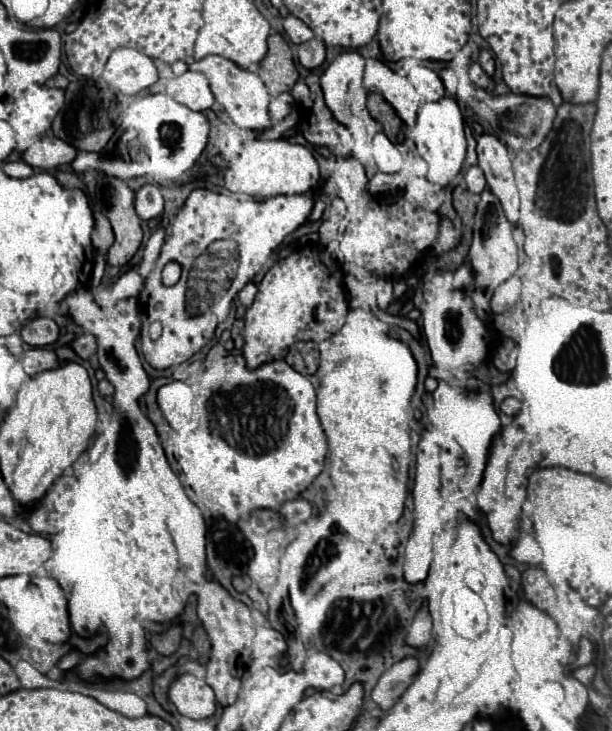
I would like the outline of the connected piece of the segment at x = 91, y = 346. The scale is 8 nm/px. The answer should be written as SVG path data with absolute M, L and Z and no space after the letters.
M82 334L80 338L76 338L76 340L72 342L72 348L76 350L76 354L78 354L80 358L90 358L92 354L96 354L96 348L98 348L96 336L92 336L92 334Z

